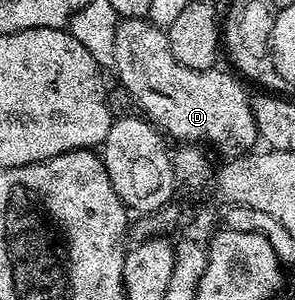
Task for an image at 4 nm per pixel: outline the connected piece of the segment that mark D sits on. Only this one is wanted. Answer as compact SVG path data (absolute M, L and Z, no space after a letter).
M124 18L119 21L116 27L116 56L113 69L118 70L117 81L130 93L135 107L159 131L165 132L171 139L179 138L179 143L215 146L220 153L226 154L222 156L237 156L247 153L253 147L250 145L259 141L254 113L250 107L252 98L251 95L246 95L247 87L233 73L225 74L221 68L193 70L180 64L180 60L172 56L167 31L146 18Z

